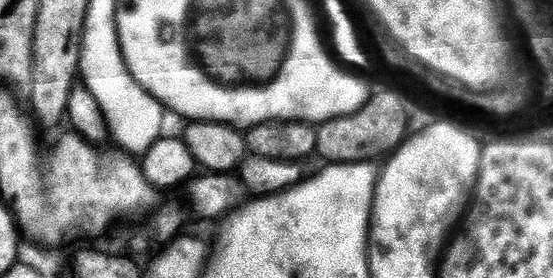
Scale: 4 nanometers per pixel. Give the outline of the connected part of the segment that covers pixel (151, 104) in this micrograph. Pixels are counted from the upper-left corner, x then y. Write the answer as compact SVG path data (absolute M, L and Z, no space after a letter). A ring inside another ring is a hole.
M97 17L86 20L86 34L82 41L80 79L90 90L92 97L100 101L100 109L106 118L109 138L115 139L126 150L123 152L134 157L141 157L148 149L152 149L156 140L163 138L164 108L139 85L136 77L132 77L122 56L122 47L118 43L118 33L113 22L105 23Z

